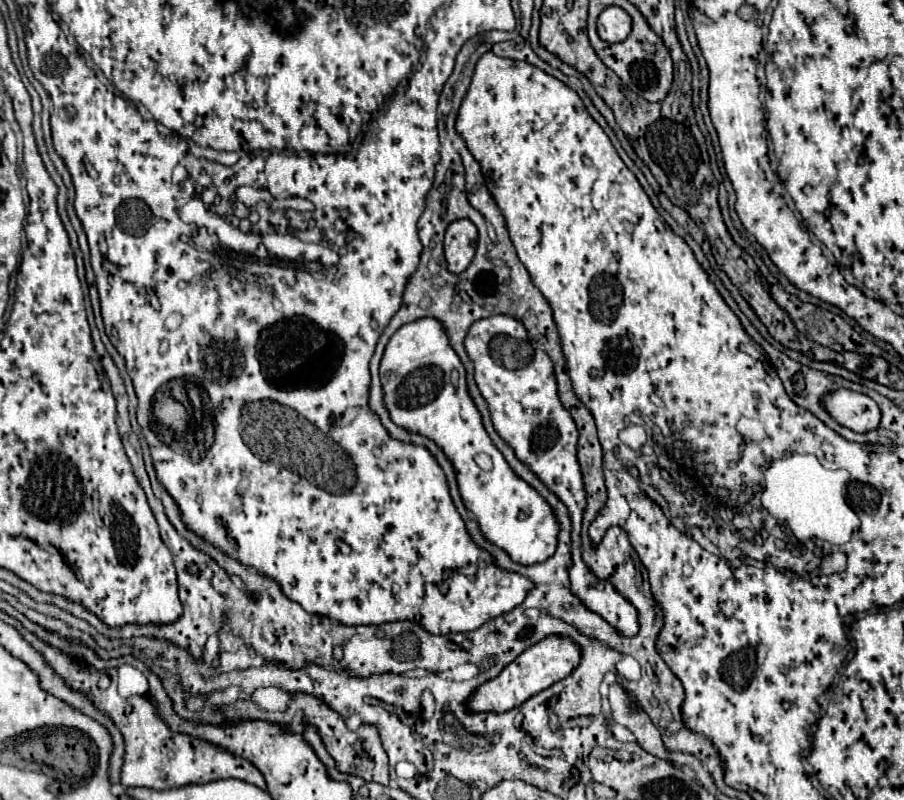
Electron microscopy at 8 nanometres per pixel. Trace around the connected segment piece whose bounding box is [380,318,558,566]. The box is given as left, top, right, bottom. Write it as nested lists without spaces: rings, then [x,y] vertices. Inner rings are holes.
[[[420,318],[398,328],[386,344],[380,362],[380,382],[390,420],[408,432],[430,438],[452,462],[462,502],[466,510],[474,512],[484,538],[522,566],[548,560],[556,550],[558,534],[552,508],[532,486],[516,478],[486,434],[480,412],[466,388],[466,370],[450,348],[444,326],[434,318]],[[480,452],[492,458],[494,468],[490,472],[484,472],[474,462],[474,456]]]

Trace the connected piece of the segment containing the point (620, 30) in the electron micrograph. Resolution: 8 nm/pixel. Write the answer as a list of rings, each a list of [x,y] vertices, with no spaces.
[[[608,6],[598,16],[598,36],[606,42],[622,42],[628,36],[628,30],[632,30],[632,20],[624,10],[618,6]]]

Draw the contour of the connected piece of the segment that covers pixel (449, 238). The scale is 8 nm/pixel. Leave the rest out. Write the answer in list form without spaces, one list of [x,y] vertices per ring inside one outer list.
[[[456,220],[448,226],[444,236],[444,258],[452,274],[460,274],[468,268],[476,252],[478,230],[470,220]]]

